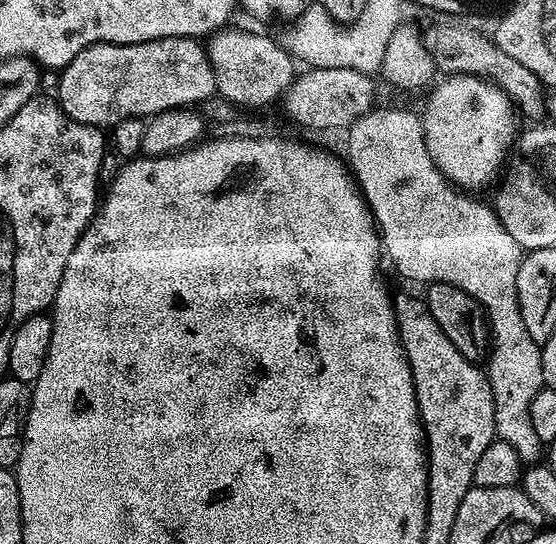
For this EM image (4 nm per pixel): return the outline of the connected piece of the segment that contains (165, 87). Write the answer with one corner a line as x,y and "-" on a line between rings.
163,37
142,43
96,43
83,49
66,67
60,68
55,98
65,113
80,123
111,129
119,121
132,117
158,115
176,107
192,108
214,96
215,73
208,50
196,38

